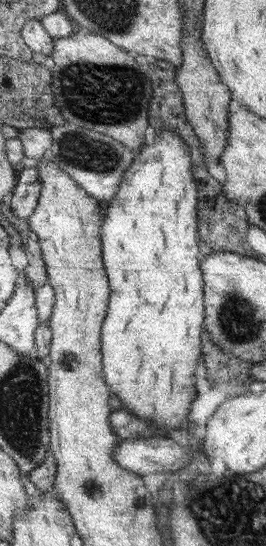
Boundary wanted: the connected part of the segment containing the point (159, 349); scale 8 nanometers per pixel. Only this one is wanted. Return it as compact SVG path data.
M166 127L156 133L152 145L143 147L137 153L136 162L126 172L123 184L120 185L119 193L110 201L107 207L107 214L104 219L101 233L103 242L103 261L107 270L108 280L111 283L111 297L107 306L107 317L105 318L103 329L101 330L101 342L103 343L103 367L104 378L112 391L112 395L117 396L123 403L122 408L128 412L139 416L141 419L149 420L157 429L157 432L168 436L168 432L182 428L187 424L191 416L191 408L195 399L199 396L198 360L202 356L202 337L200 328L205 331L202 324L206 321L205 306L205 280L202 274L201 255L198 252L199 232L198 232L198 185L194 178L194 153L178 135L178 131Z

